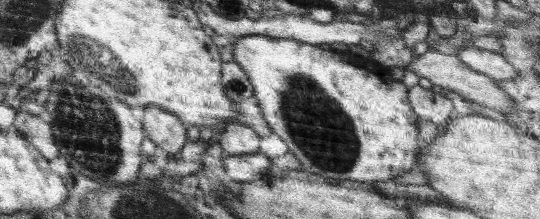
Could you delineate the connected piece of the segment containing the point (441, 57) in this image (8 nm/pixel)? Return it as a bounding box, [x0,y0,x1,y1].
[404,30,515,114]

